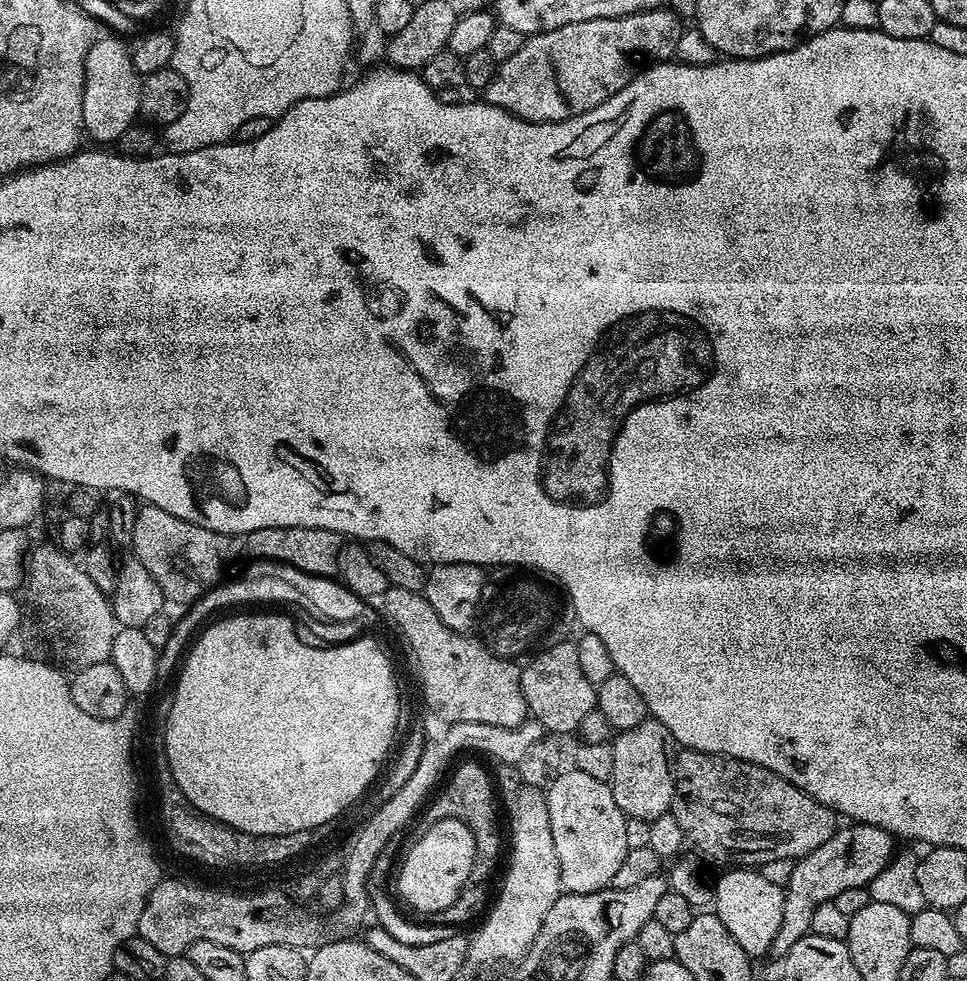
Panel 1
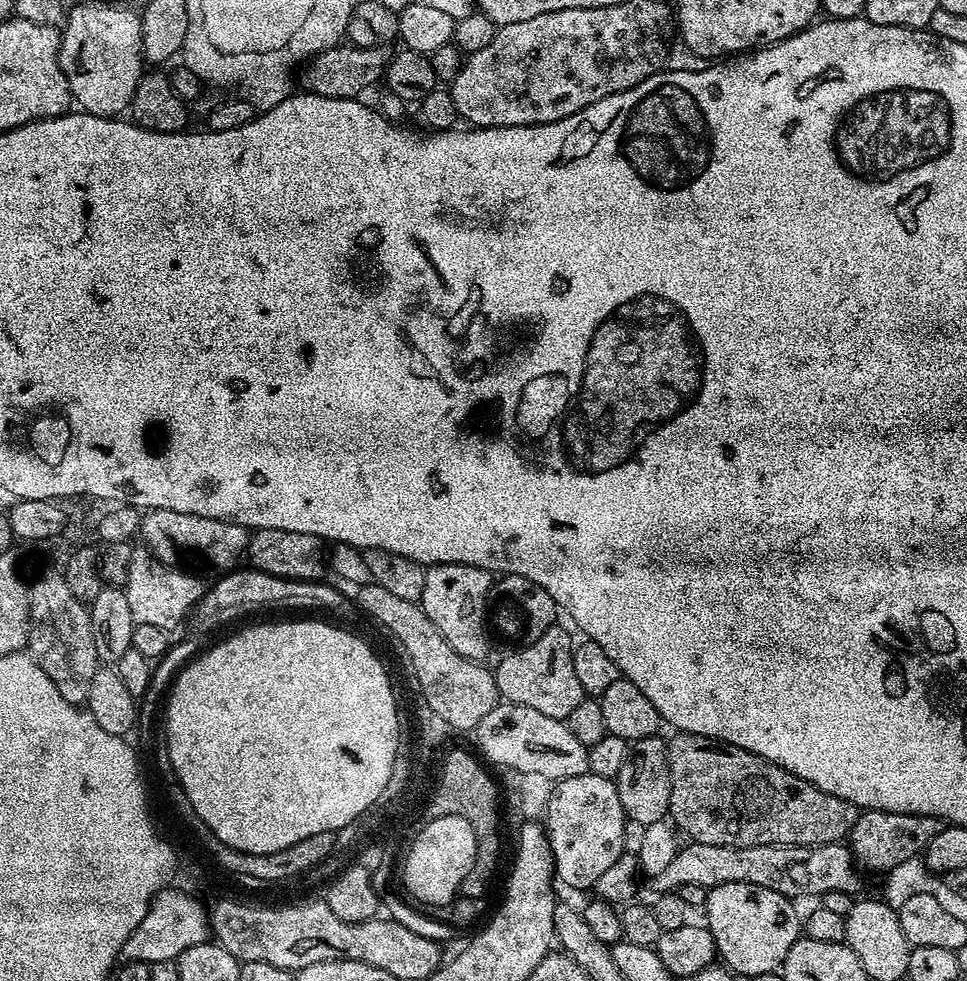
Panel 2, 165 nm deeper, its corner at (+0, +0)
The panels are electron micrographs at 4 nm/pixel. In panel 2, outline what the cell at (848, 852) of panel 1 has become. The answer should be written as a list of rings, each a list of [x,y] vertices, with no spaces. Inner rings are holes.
[[[864,810],[852,827],[850,847],[861,869],[869,868],[872,872],[887,874],[894,866],[906,862],[906,858],[920,856],[928,847],[930,838],[934,838],[934,834],[938,834],[945,826],[945,821],[939,820],[936,816],[911,816]]]

